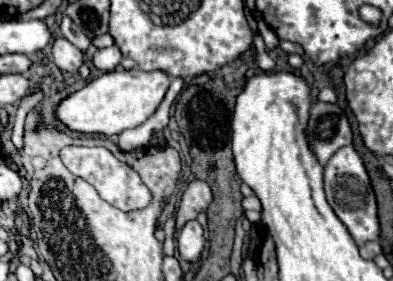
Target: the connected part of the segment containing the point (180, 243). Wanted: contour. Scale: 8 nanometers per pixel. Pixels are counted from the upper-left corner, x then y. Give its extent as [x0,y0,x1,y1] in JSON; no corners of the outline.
[177,220,205,262]

